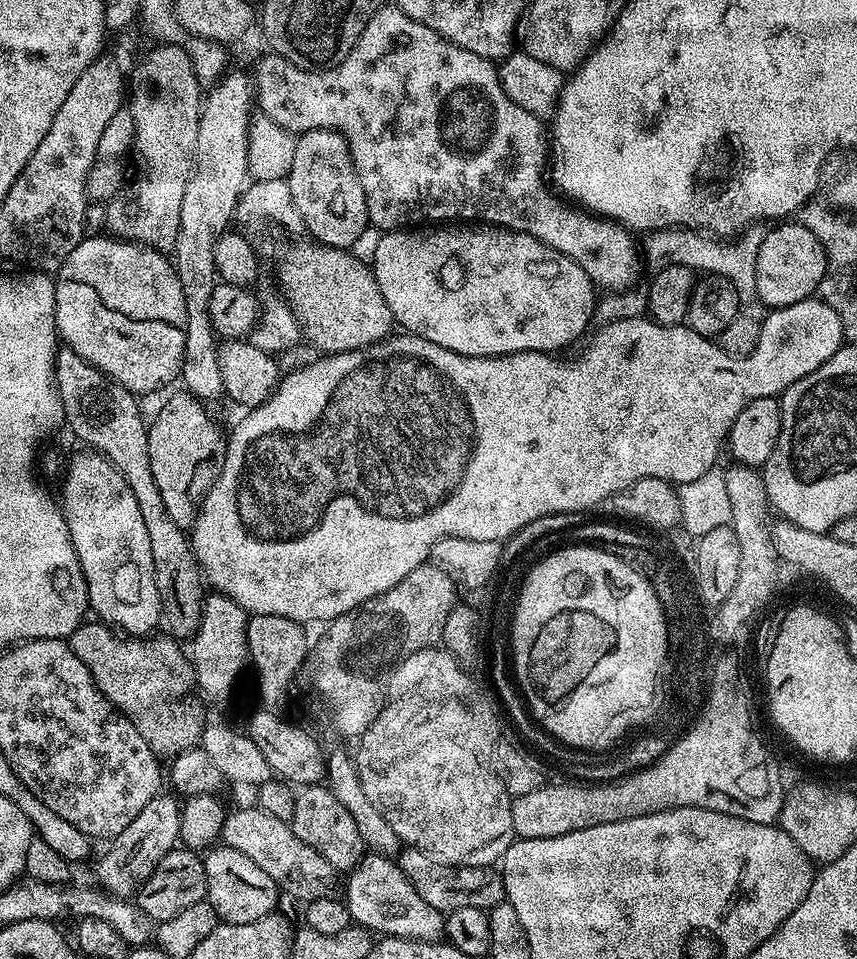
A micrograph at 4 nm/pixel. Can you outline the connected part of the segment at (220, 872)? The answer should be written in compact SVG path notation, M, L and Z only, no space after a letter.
M216 846L203 857L203 861L208 887L206 899L212 903L223 923L258 922L258 918L277 911L278 889L274 878L270 878L270 874L263 872L255 862L250 862L246 854L238 854L238 850L233 848Z

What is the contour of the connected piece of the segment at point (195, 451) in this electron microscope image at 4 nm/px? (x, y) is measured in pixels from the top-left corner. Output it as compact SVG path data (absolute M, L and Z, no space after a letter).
M180 390L177 396L172 396L156 412L156 417L151 417L148 424L148 453L150 454L150 470L154 470L154 482L162 494L162 502L166 502L166 510L175 520L188 522L194 516L194 500L192 504L192 483L200 476L204 464L212 460L212 455L223 453L226 443L225 437L220 436L220 428L208 417L205 401L199 396L192 395L187 390Z

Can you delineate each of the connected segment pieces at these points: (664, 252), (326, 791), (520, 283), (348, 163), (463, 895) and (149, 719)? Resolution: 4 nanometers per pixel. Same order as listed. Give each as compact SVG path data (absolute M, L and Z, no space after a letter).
M692 226L657 228L643 237L642 256L647 267L649 264L652 270L677 264L691 268L696 274L726 278L734 286L734 290L738 290L741 298L744 298L749 295L750 289L753 287L752 275L756 270L756 255L760 249L760 243L764 241L765 229L758 227L760 226L745 227L739 235L732 238L737 238L737 240L717 238L715 235L705 234Z
M323 783L310 784L301 787L296 793L294 814L291 818L294 834L306 842L306 846L314 846L330 866L336 868L337 873L347 874L364 859L366 849L362 842L362 834L358 834L358 825L354 822L354 814L334 798L331 787Z
M456 222L451 226L385 232L379 238L370 267L393 321L405 333L446 346L446 350L467 356L505 356L511 352L556 354L587 330L596 312L598 289L586 270L566 254L525 232L483 222Z
M326 128L313 132L305 132L296 141L294 150L294 166L290 166L290 174L286 177L290 188L290 198L296 211L299 223L309 232L311 239L317 244L325 244L327 248L355 249L360 235L369 231L368 211L366 210L366 194L362 190L360 180L352 166L352 155L344 137Z
M408 846L401 851L398 857L398 867L410 882L410 886L414 886L414 890L418 890L418 898L430 902L430 906L434 906L434 910L445 914L454 910L462 910L466 906L491 910L494 906L505 903L506 900L504 877L492 866L475 868L474 866L437 864L425 852Z
M82 622L67 637L68 645L78 658L90 670L94 682L108 696L109 702L134 724L138 733L146 740L152 750L160 758L175 758L186 750L197 747L204 734L206 713L205 701L196 686L196 671L192 665L189 653L179 648L177 641L171 635L149 635L141 638L129 634L121 634L103 622L88 624Z

